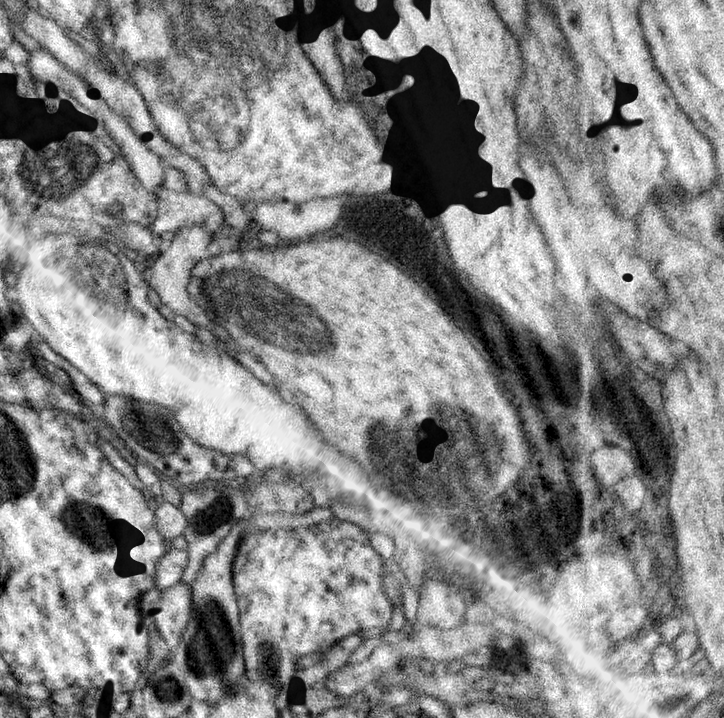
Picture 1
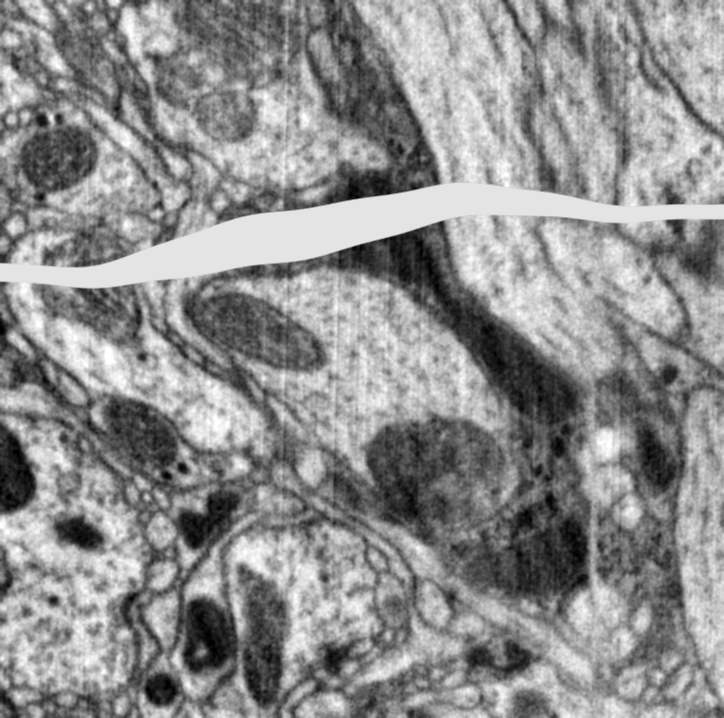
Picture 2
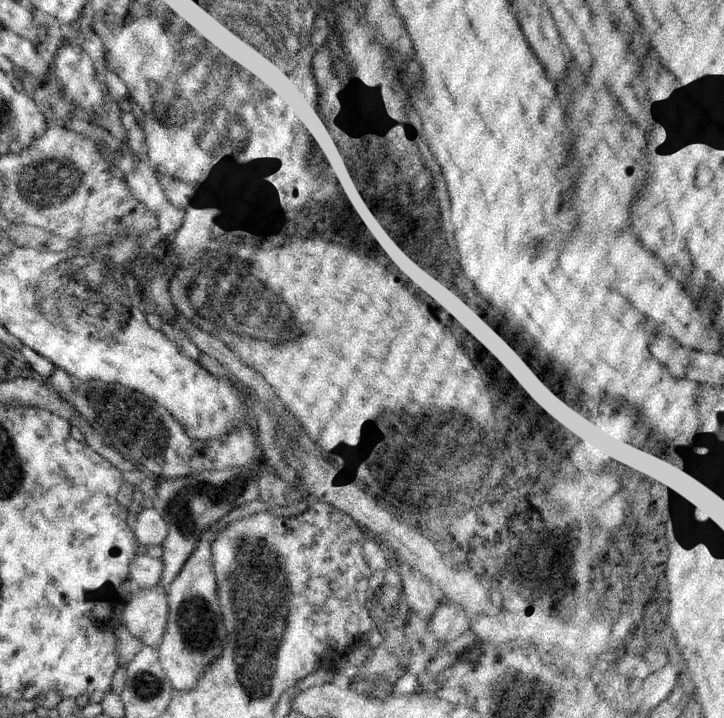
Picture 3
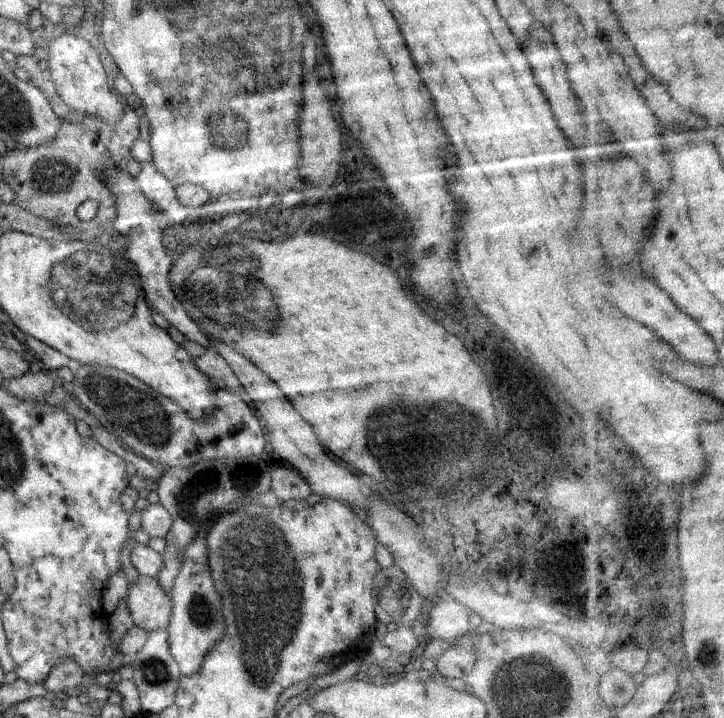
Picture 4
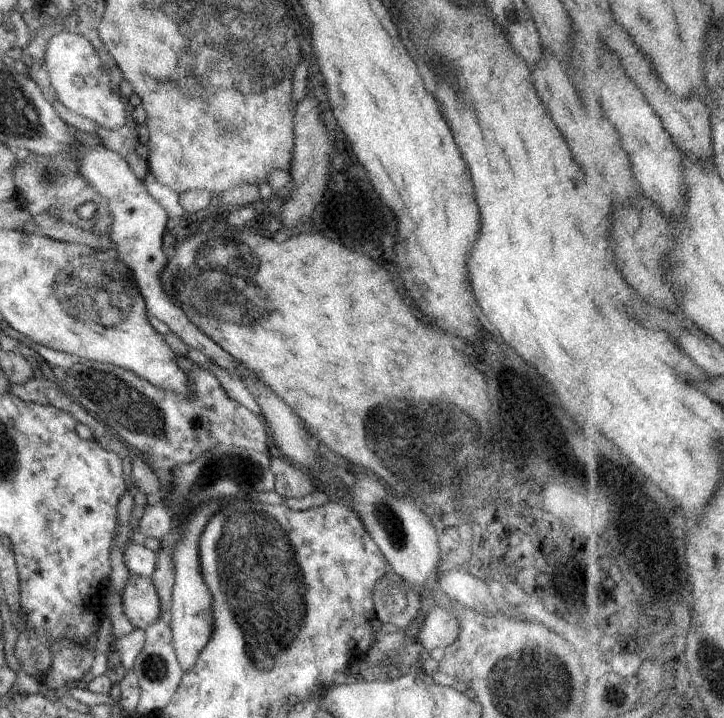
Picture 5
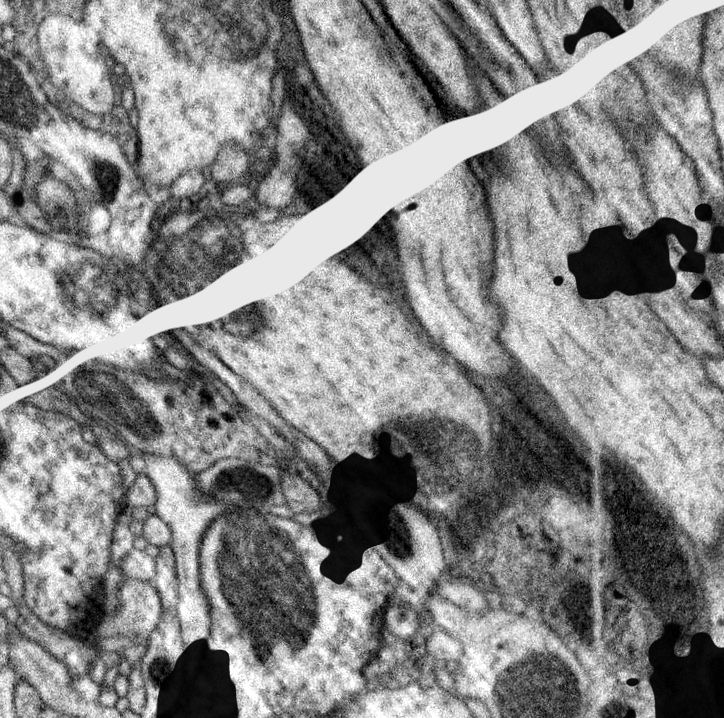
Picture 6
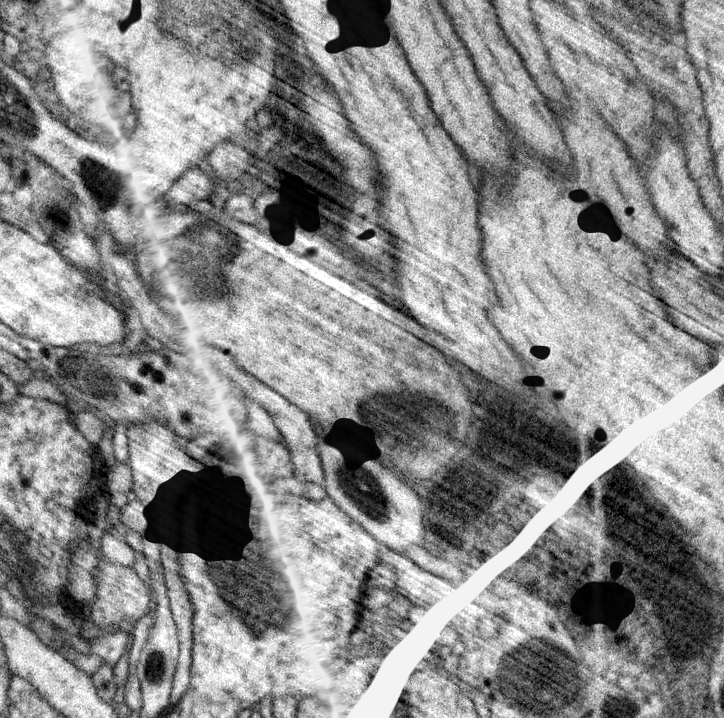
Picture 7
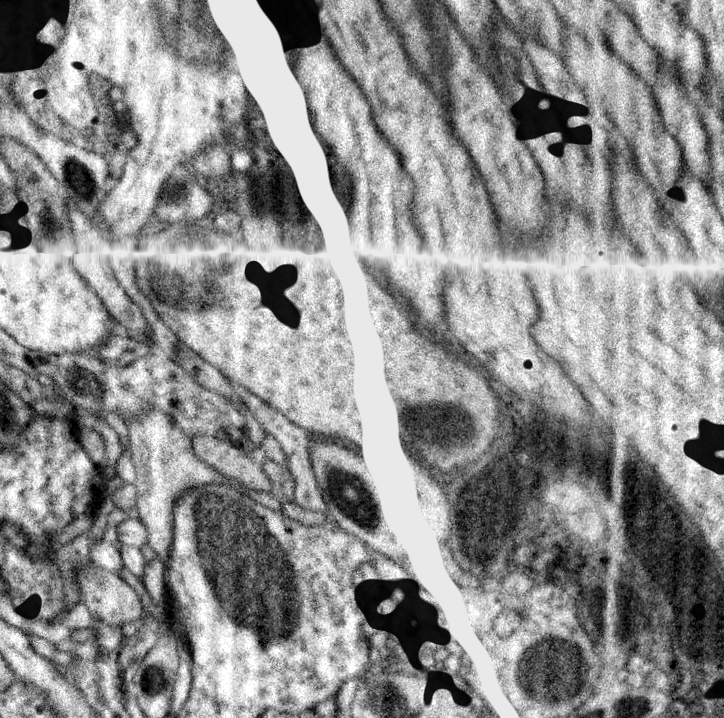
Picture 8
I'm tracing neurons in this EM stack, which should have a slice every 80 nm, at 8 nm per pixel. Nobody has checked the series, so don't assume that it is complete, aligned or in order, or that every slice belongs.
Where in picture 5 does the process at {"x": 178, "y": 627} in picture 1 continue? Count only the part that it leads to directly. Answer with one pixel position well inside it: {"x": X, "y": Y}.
{"x": 141, "y": 606}

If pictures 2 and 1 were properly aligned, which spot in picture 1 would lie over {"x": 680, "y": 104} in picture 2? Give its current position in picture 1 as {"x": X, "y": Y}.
{"x": 675, "y": 109}

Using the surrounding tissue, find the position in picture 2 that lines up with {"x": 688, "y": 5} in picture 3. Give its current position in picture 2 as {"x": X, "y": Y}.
{"x": 676, "y": 5}

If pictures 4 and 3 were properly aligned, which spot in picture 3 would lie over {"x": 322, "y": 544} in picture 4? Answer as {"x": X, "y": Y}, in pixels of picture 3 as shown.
{"x": 317, "y": 549}

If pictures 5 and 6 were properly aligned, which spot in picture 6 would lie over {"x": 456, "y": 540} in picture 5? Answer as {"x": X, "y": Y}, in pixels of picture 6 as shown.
{"x": 463, "y": 553}

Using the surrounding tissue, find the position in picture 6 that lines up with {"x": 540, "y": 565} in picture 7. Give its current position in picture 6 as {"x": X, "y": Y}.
{"x": 542, "y": 577}

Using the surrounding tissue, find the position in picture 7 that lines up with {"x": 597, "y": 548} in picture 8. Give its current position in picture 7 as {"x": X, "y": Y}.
{"x": 580, "y": 554}

